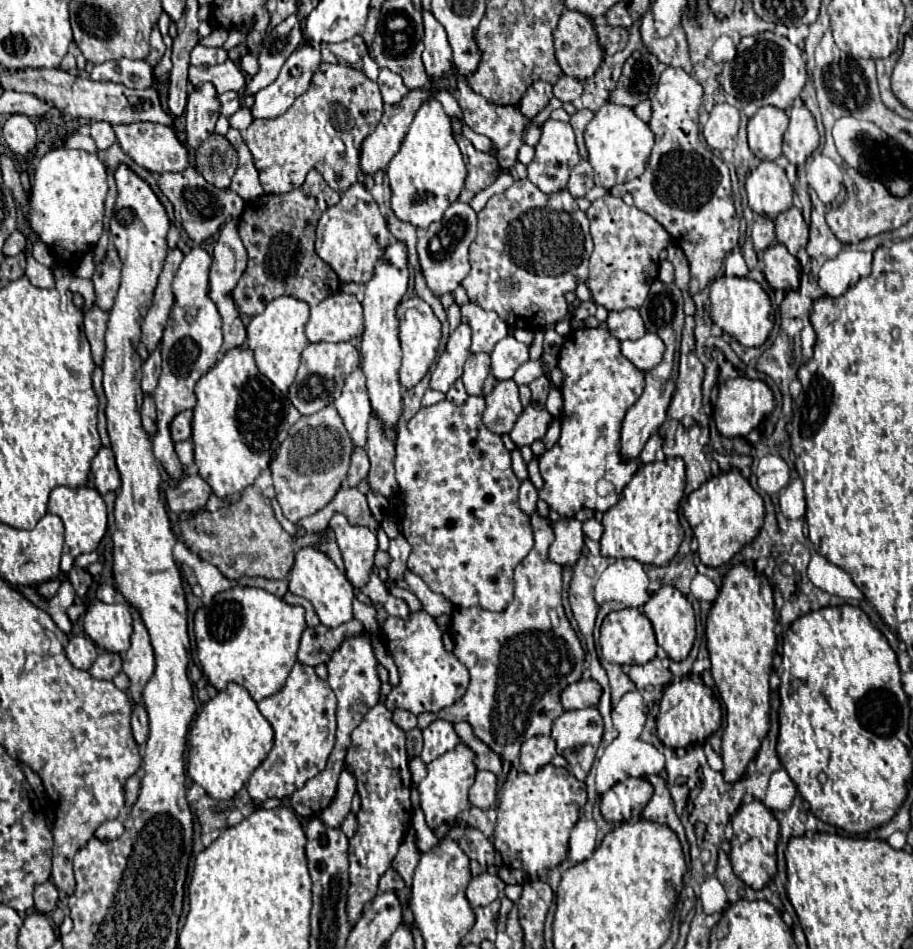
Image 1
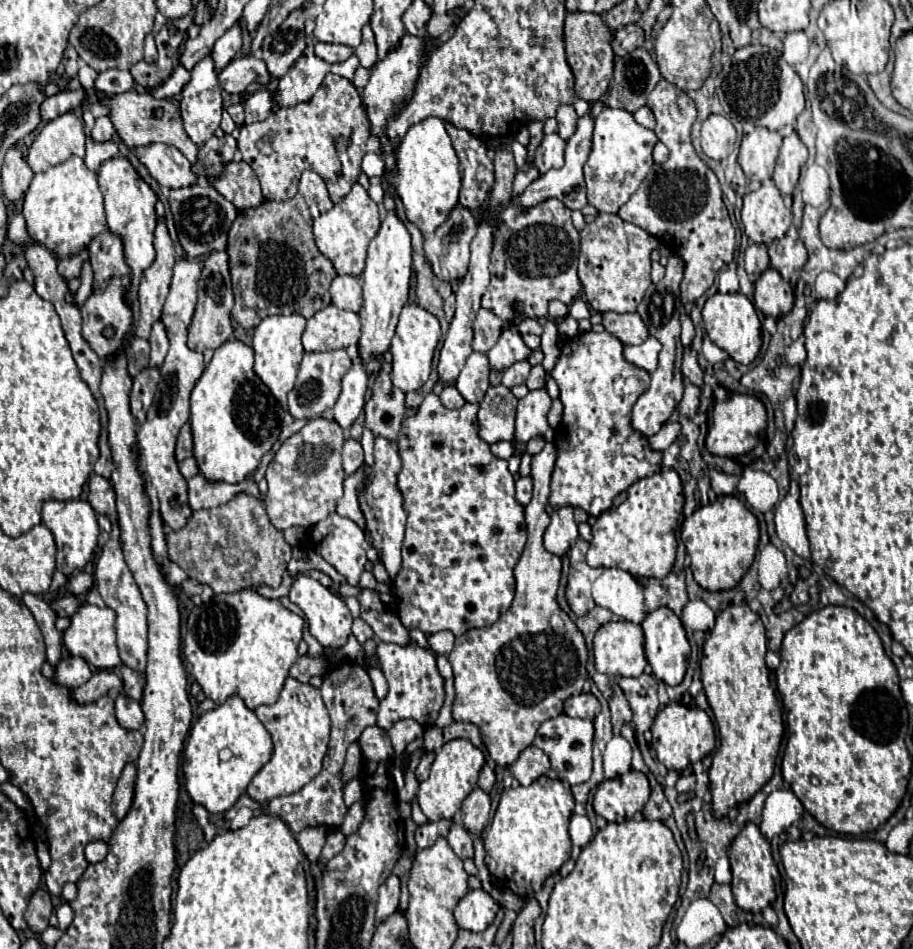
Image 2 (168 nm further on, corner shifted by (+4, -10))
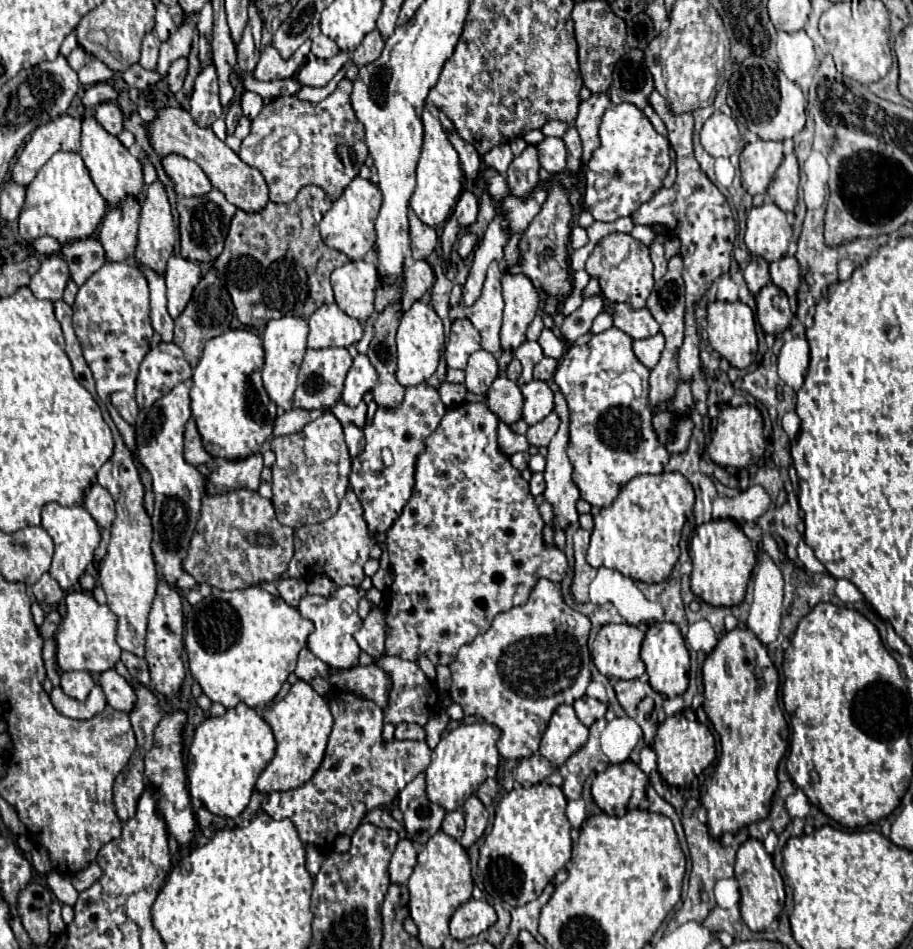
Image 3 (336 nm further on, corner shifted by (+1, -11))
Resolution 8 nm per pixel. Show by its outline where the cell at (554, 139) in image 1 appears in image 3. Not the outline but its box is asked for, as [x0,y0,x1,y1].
[538,138,566,174]

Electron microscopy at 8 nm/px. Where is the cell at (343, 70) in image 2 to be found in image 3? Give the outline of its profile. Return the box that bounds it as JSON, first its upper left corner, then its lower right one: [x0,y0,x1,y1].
[294,62,350,103]

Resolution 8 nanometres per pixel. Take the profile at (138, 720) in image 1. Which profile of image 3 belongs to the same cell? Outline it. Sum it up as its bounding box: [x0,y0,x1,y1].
[98,670,136,714]

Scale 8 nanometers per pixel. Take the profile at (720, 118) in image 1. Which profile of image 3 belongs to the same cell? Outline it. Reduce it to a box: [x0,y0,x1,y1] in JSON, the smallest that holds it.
[700,112,740,158]

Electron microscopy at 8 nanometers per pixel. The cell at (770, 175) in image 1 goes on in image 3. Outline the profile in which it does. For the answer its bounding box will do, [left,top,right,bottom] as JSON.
[744,202,792,262]

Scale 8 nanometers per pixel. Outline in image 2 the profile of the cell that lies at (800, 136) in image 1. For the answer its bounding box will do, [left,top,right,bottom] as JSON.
[773,133,807,195]

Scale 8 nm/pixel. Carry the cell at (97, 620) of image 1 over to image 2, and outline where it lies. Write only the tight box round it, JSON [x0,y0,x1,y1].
[63,603,121,669]

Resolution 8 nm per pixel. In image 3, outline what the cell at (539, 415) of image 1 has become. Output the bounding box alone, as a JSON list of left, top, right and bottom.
[522,380,554,426]

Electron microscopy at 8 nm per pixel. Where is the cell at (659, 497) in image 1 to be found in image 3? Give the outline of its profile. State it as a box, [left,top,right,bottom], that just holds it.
[586,472,694,584]

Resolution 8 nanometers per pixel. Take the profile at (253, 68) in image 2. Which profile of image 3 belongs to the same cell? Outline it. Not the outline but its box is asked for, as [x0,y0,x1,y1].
[252,44,308,82]

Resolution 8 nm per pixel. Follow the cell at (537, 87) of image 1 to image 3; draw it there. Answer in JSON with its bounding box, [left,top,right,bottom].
[506,144,540,196]

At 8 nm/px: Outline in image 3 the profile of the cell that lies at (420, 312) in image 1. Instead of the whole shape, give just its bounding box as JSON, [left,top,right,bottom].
[396,300,444,386]

